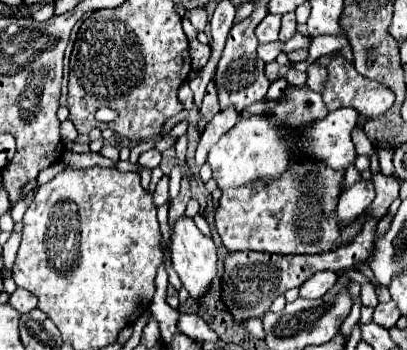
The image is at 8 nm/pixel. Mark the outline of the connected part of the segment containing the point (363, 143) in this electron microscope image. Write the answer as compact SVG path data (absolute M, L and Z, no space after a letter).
M353 129L351 135L353 135L353 143L355 143L355 149L357 149L357 155L371 157L375 153L375 147L371 145L371 141L367 139L367 135L361 129Z

